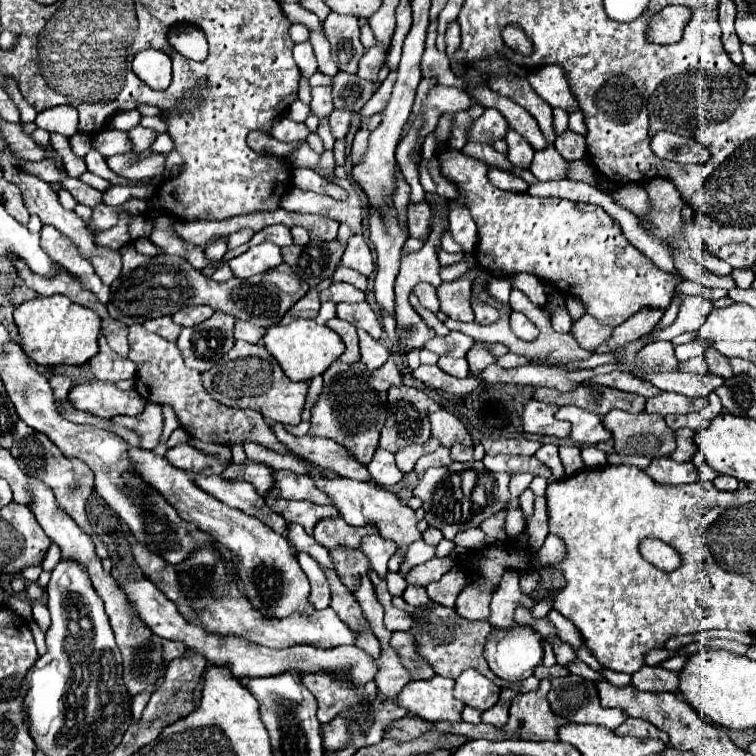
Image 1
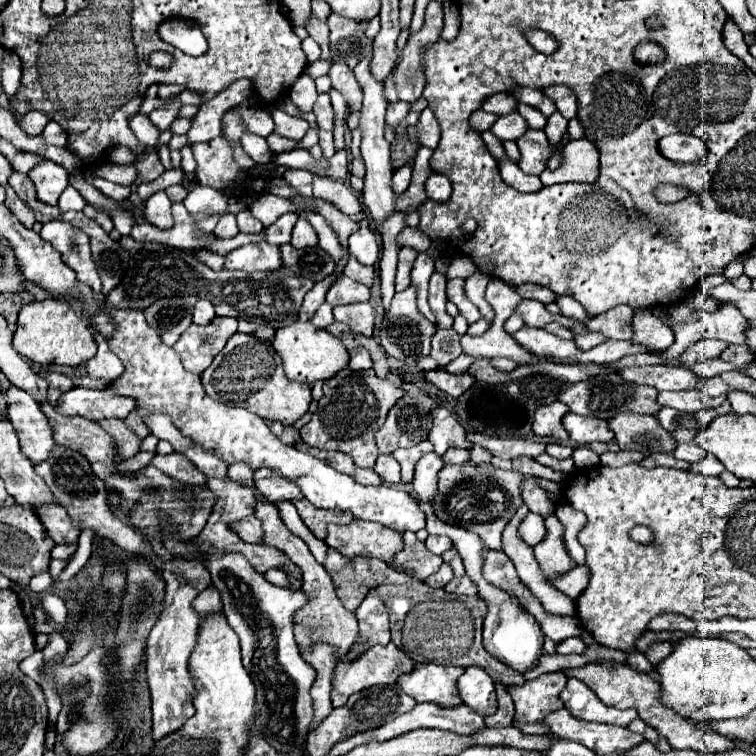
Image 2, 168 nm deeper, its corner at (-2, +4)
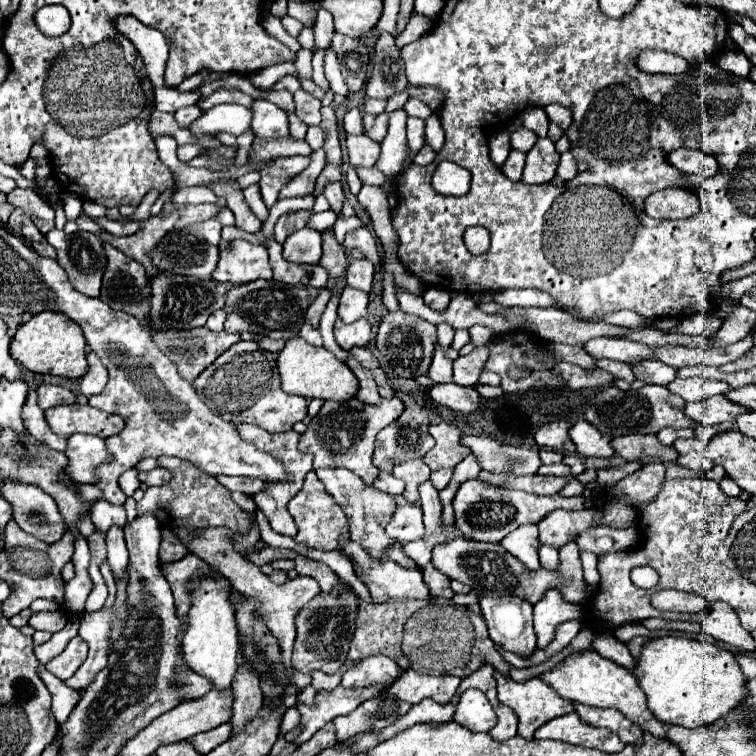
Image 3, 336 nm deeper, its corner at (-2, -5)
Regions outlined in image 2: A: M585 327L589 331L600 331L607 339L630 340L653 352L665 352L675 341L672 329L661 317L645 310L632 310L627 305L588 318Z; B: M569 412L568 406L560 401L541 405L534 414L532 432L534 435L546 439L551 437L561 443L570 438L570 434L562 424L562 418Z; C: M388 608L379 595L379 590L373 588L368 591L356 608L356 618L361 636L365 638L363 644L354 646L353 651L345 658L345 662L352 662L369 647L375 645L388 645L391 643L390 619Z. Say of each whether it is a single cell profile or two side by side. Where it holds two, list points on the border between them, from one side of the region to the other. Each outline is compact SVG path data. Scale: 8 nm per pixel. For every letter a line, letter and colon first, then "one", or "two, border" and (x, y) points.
A: two, border (635, 310), (631, 318), (632, 335), (630, 339)
B: one
C: one

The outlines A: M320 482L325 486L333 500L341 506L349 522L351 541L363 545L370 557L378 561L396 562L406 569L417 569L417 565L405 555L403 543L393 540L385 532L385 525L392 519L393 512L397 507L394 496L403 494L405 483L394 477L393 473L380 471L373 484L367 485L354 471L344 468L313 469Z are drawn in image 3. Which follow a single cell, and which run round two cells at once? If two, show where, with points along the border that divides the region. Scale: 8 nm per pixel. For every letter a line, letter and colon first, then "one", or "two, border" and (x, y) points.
A: two, border (370, 485), (389, 493), (393, 497)

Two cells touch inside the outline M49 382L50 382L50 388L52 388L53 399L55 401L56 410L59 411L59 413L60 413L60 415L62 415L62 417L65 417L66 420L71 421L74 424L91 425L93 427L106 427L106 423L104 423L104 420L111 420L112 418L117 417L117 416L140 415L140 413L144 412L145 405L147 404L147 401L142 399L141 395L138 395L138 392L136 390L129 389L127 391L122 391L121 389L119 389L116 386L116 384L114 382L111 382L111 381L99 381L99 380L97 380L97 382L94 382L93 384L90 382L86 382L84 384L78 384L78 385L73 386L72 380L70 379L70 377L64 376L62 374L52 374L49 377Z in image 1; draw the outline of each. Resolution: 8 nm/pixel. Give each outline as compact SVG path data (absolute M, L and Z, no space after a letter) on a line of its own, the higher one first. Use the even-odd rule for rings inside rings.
M52 374L49 377L50 388L52 388L53 399L55 401L56 410L62 417L79 425L91 425L93 427L106 427L104 419L95 417L91 413L77 410L68 402L70 388L73 387L70 377L62 374Z
M86 382L70 388L68 402L79 411L111 420L117 416L136 416L144 412L147 401L134 389L122 391L114 382Z

